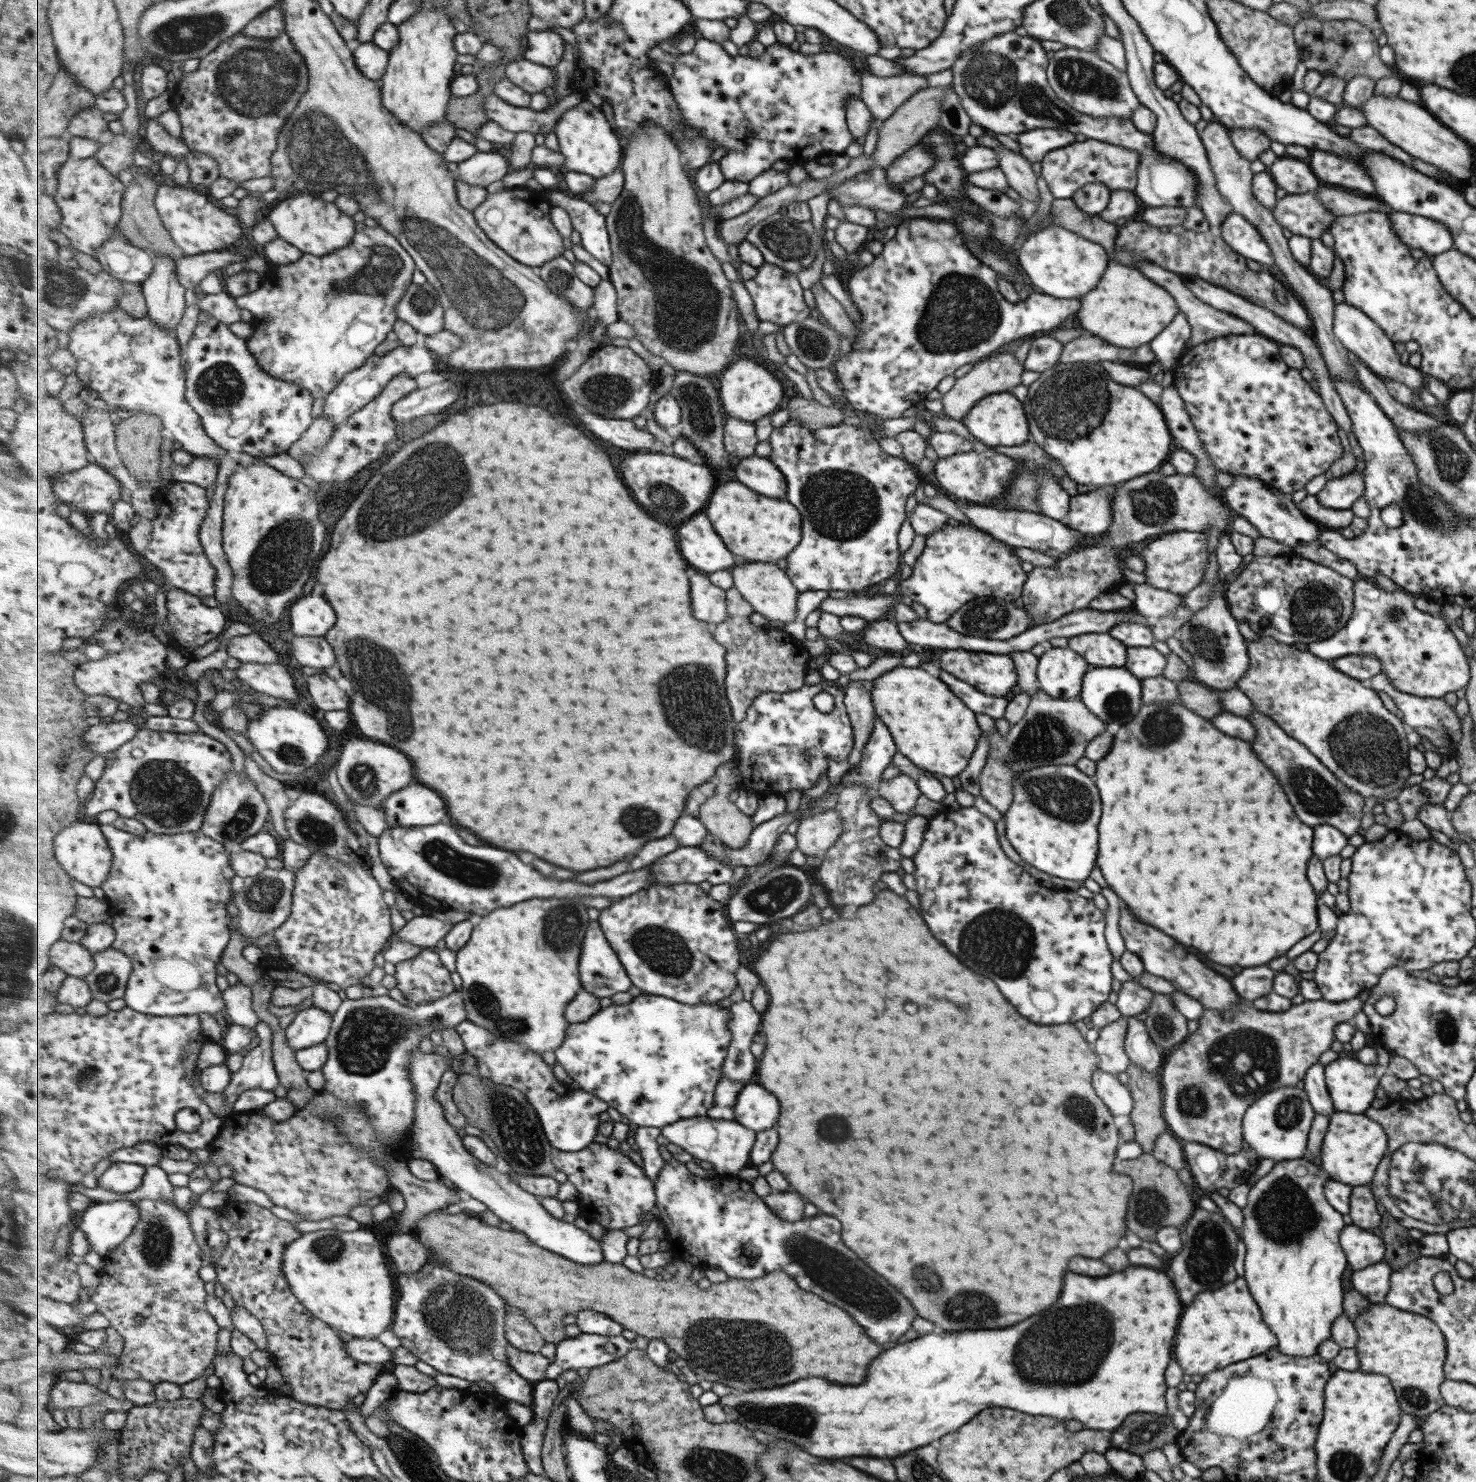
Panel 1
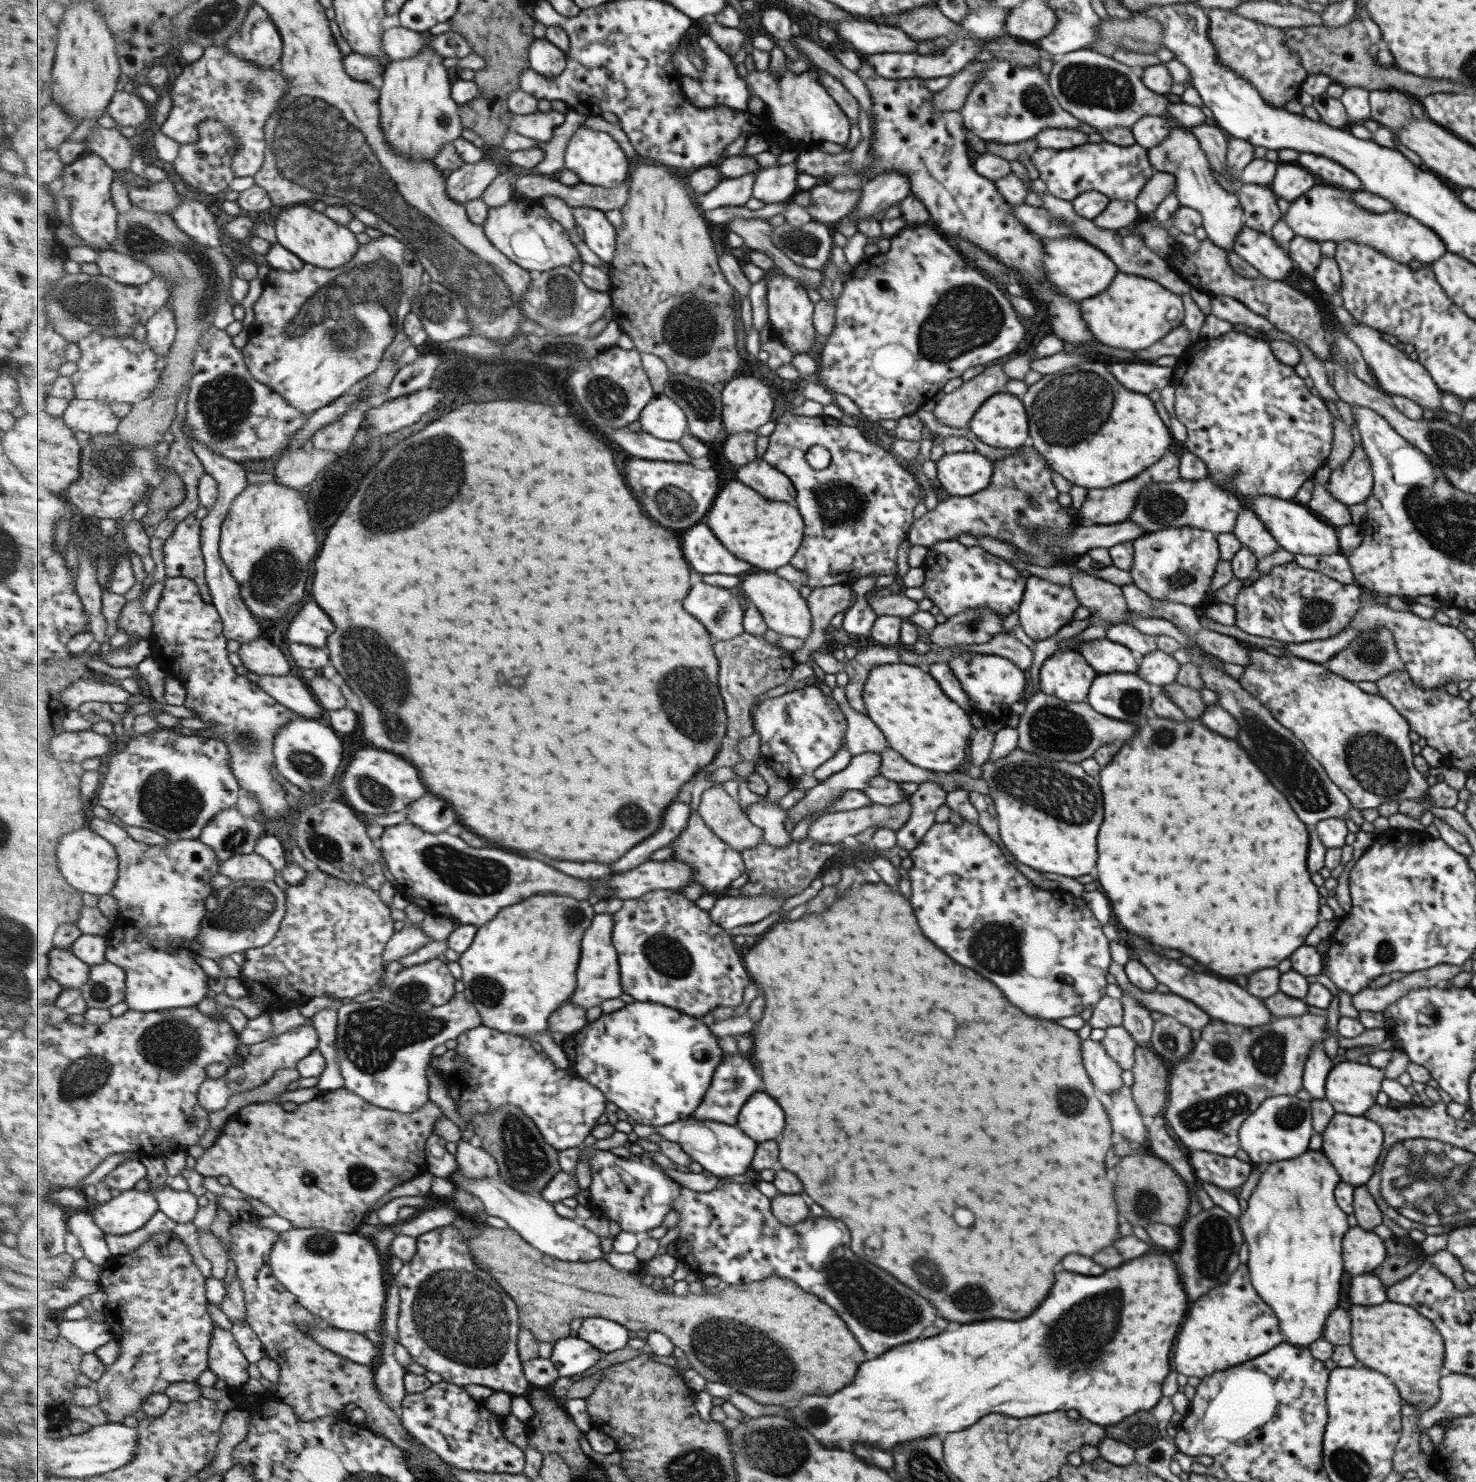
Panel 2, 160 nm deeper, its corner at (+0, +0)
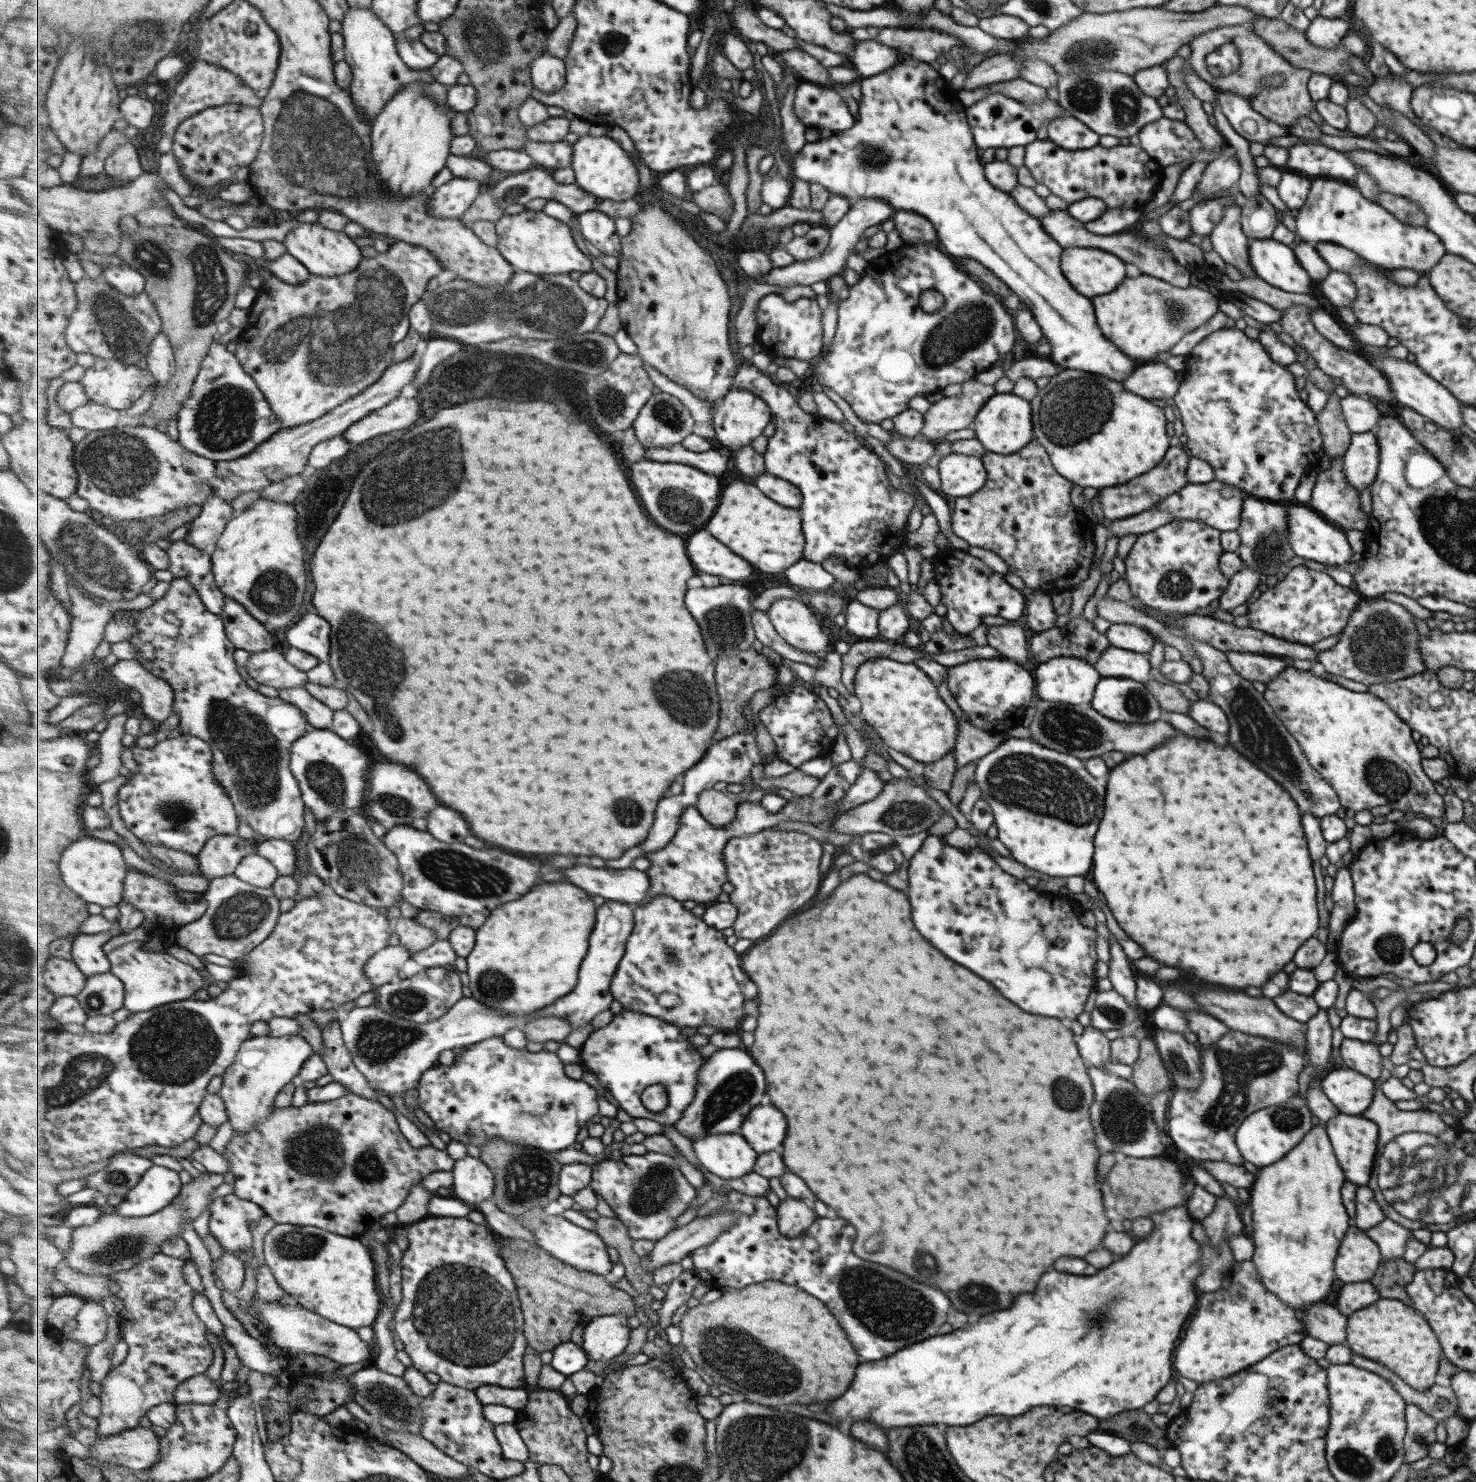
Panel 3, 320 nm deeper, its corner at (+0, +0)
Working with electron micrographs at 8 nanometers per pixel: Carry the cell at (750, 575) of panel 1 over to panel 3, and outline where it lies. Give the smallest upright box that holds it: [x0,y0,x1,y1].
[767,598,827,656]

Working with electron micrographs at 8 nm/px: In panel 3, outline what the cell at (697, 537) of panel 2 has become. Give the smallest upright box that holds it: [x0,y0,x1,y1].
[687,530,753,581]

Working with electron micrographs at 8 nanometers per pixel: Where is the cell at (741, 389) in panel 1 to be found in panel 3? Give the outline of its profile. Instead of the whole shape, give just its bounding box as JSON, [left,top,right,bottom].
[713,388,775,452]

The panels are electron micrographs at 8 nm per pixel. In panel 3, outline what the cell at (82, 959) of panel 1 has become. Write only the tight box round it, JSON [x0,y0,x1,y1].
[46,957,87,996]

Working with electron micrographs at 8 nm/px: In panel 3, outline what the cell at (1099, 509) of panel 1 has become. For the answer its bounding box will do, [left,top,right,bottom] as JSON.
[1097,446,1190,521]

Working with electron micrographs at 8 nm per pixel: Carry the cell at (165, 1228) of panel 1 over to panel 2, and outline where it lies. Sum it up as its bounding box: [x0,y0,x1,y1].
[95,1231,217,1423]

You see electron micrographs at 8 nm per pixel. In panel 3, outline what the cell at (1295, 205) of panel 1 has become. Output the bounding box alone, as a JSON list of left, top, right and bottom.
[1295,178,1444,274]

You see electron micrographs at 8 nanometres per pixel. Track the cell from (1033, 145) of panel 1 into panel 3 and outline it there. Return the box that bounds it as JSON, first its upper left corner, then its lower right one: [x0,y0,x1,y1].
[1046,115,1099,151]

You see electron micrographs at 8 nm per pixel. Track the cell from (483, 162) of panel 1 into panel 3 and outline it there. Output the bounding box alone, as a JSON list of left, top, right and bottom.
[429,177,483,219]

